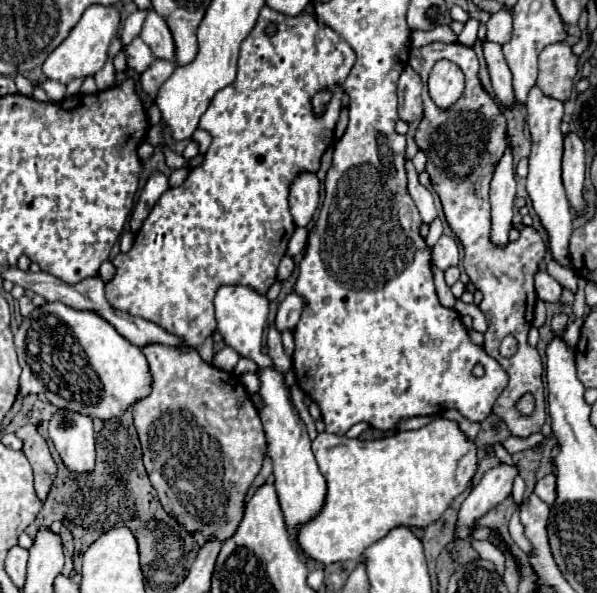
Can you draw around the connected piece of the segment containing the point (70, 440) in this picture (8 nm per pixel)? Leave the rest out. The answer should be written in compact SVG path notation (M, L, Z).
M58 410L48 426L50 438L66 464L66 468L74 474L88 474L94 468L94 432L92 418Z

